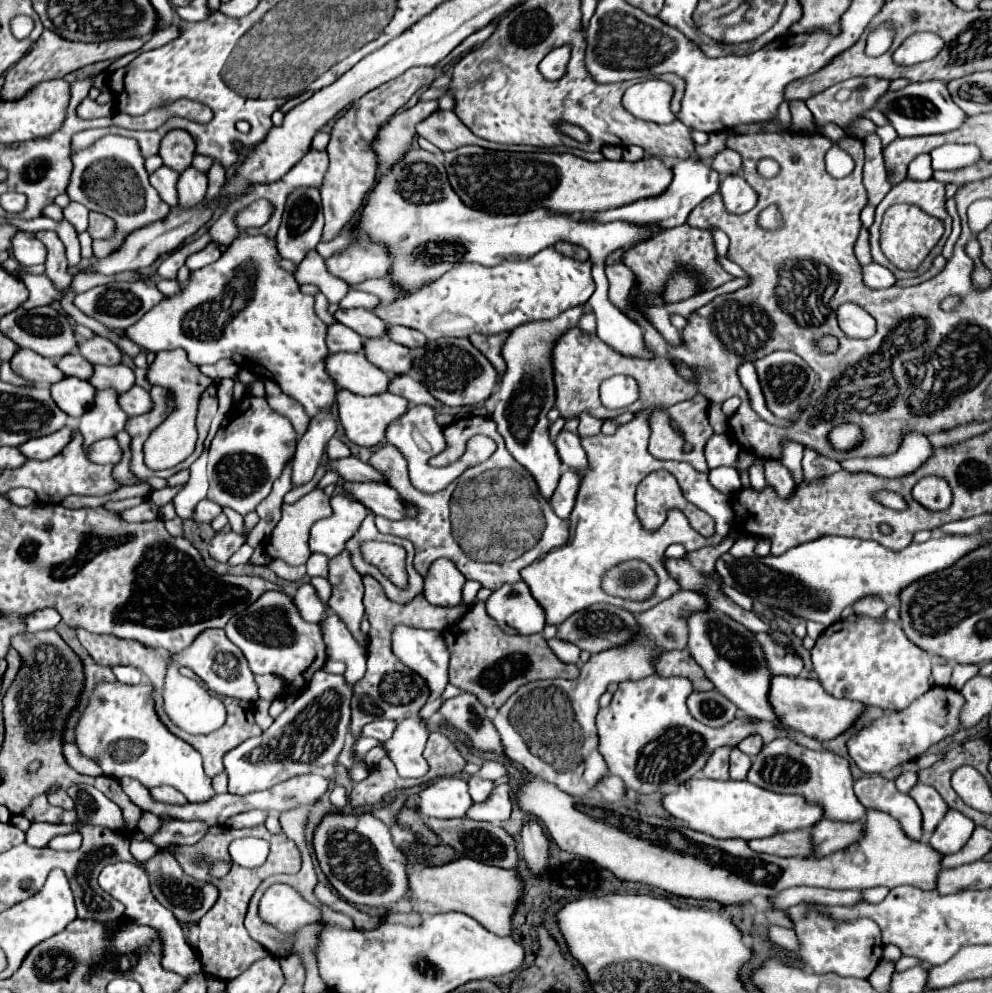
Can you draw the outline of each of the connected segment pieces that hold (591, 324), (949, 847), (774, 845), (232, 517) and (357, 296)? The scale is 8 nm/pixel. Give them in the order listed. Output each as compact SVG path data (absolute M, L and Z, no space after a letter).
M593 311L586 313L579 321L578 327L587 334L593 334L596 328L596 316Z
M949 810L943 822L933 832L929 844L933 850L937 850L943 856L955 854L967 844L973 830L975 830L975 824L967 816L963 816L961 812Z
M793 830L793 832L779 832L763 840L749 840L751 850L775 854L775 856L811 856L811 838L809 830Z
M227 507L222 508L222 510L228 518L232 531L246 537L246 535L243 535L245 534L243 516Z
M349 290L347 296L339 302L339 308L369 308L369 310L373 310L377 306L377 302L379 302L379 298L369 292Z

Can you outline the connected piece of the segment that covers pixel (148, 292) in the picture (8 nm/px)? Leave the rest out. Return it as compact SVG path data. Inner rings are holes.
M139 278L135 282L109 282L105 286L95 286L87 292L81 292L75 296L75 306L95 318L97 322L101 322L103 326L107 326L109 330L125 330L131 324L135 324L147 310L151 310L155 304L159 304L165 296L157 290L157 286L149 280L149 278Z

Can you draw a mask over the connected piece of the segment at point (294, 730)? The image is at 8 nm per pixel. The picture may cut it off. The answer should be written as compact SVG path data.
M323 668L317 670L307 684L307 690L289 702L289 706L275 718L269 732L241 742L241 746L223 756L223 766L229 776L229 792L251 794L267 790L297 774L307 774L315 768L335 764L337 754L343 750L351 718L351 696L351 686L345 684L343 676L329 674Z

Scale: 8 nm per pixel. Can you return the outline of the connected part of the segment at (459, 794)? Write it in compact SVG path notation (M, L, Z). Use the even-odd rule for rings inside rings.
M457 776L435 780L417 798L417 808L423 818L463 818L471 804L467 782Z

